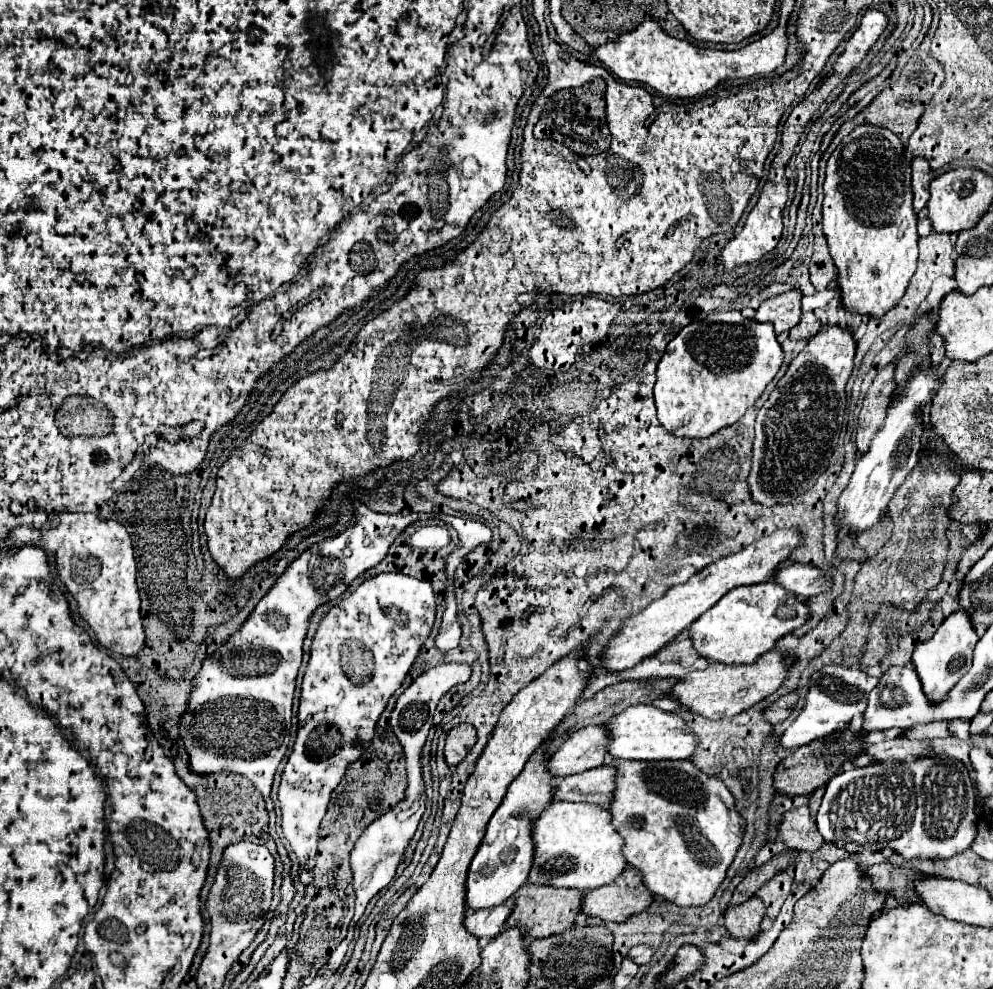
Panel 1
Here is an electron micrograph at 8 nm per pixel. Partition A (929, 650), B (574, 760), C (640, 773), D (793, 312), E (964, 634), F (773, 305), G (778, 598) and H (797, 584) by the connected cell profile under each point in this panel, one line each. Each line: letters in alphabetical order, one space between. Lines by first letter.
A E
B
C
D F
G
H

